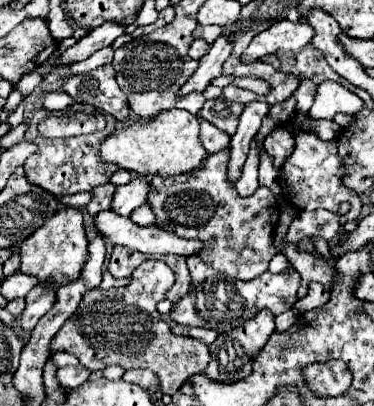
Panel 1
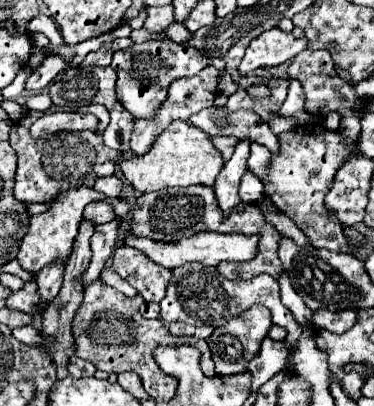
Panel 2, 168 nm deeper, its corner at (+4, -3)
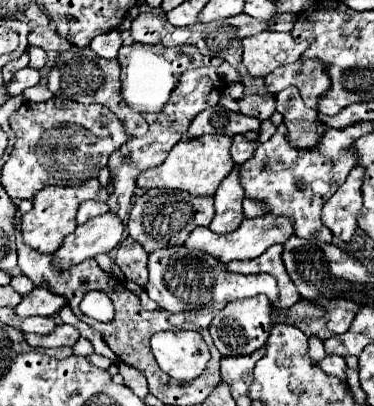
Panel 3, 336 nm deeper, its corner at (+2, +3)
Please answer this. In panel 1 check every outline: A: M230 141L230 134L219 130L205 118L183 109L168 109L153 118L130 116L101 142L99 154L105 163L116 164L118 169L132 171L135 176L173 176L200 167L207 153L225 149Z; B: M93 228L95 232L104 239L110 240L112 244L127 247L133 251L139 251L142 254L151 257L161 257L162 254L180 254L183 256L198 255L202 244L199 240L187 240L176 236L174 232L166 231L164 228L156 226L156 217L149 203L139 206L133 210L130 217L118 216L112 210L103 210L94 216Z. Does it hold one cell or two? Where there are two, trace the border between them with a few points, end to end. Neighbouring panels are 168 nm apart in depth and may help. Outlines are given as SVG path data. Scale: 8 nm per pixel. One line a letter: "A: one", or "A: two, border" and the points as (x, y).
A: two, border (198, 117), (200, 142), (208, 152)
B: two, border (129, 217), (138, 225), (155, 226)

